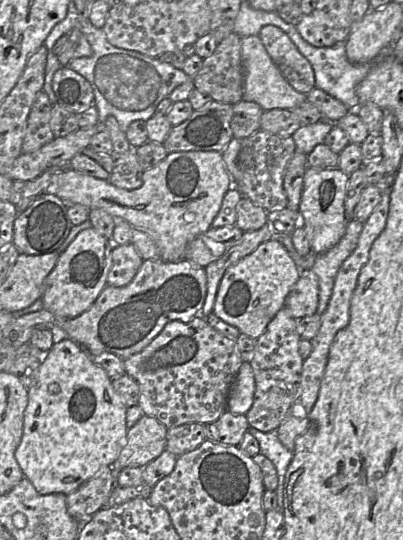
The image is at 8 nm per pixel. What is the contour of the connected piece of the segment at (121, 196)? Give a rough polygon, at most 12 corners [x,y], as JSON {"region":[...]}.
{"region":[[172,152],[133,190],[67,168],[46,193],[184,259],[233,186],[222,153]]}

